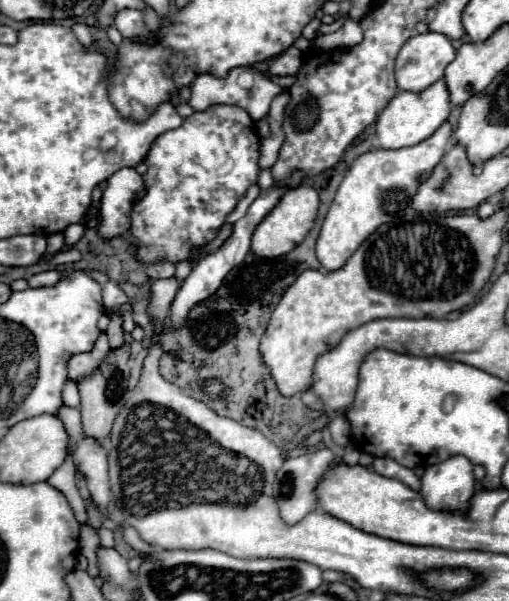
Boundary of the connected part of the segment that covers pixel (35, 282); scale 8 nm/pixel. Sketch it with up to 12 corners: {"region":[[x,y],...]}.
{"region":[[44,271],[28,279],[30,287],[48,287],[60,281],[58,271]]}

